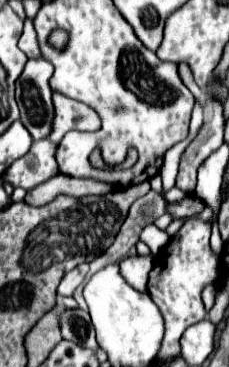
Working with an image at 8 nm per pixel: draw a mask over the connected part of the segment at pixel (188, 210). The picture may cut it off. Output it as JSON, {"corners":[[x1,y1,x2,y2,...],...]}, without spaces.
{"corners":[[188,195,184,201,174,203,174,205,166,207,166,209,174,215,174,219,182,219,182,217,190,217,190,215,194,215,196,211,200,211,200,207,204,207,204,203,202,203,196,195]]}

